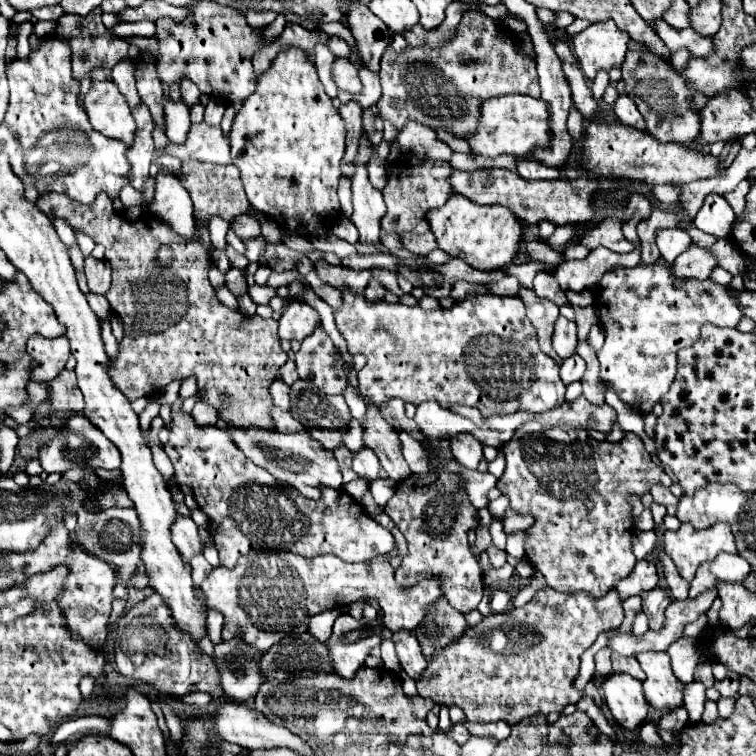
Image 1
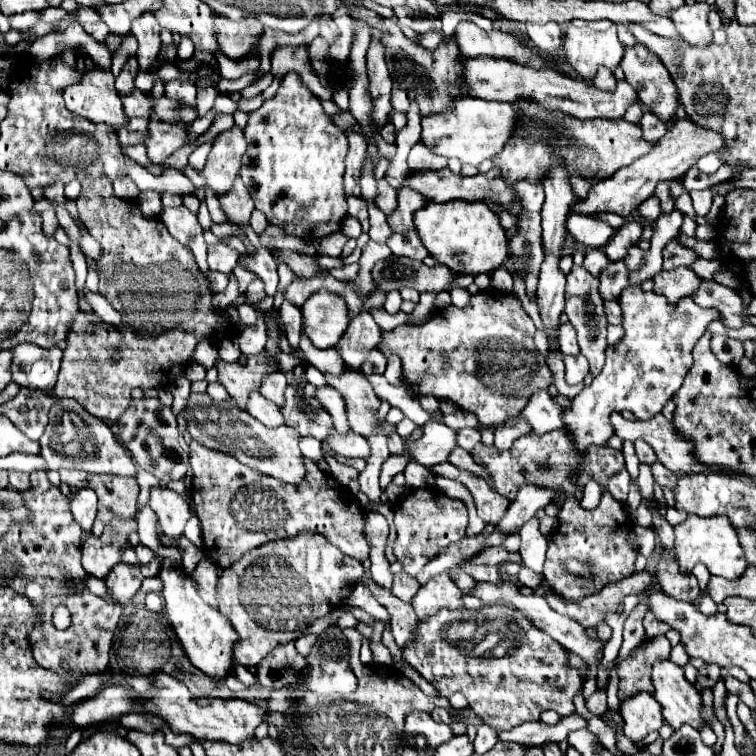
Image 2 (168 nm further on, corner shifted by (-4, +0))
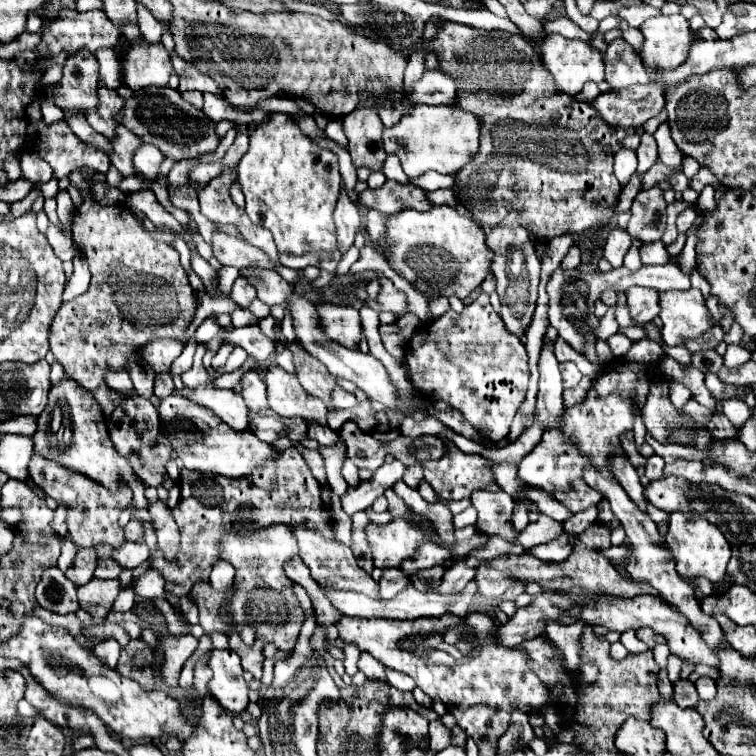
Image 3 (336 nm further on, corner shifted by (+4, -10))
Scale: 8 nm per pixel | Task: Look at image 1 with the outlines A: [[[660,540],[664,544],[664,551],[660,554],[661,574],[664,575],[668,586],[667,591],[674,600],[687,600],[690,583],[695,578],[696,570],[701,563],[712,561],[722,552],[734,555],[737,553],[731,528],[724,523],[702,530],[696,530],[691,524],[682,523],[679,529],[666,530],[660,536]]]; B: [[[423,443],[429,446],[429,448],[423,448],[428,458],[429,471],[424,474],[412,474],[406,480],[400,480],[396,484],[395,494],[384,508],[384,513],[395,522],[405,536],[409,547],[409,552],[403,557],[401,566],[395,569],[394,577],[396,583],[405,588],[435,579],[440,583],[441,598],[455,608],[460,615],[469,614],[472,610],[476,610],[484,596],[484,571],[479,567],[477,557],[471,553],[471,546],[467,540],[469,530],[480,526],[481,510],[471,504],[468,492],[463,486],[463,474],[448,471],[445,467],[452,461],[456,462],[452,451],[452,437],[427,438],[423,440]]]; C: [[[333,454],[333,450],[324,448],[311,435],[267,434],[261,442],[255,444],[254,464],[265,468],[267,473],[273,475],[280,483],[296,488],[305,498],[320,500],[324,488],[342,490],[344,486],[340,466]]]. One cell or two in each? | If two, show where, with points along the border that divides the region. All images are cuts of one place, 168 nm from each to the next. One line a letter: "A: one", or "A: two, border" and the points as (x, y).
A: two, border (663, 552), (669, 557), (678, 573), (689, 583)
B: one
C: one

